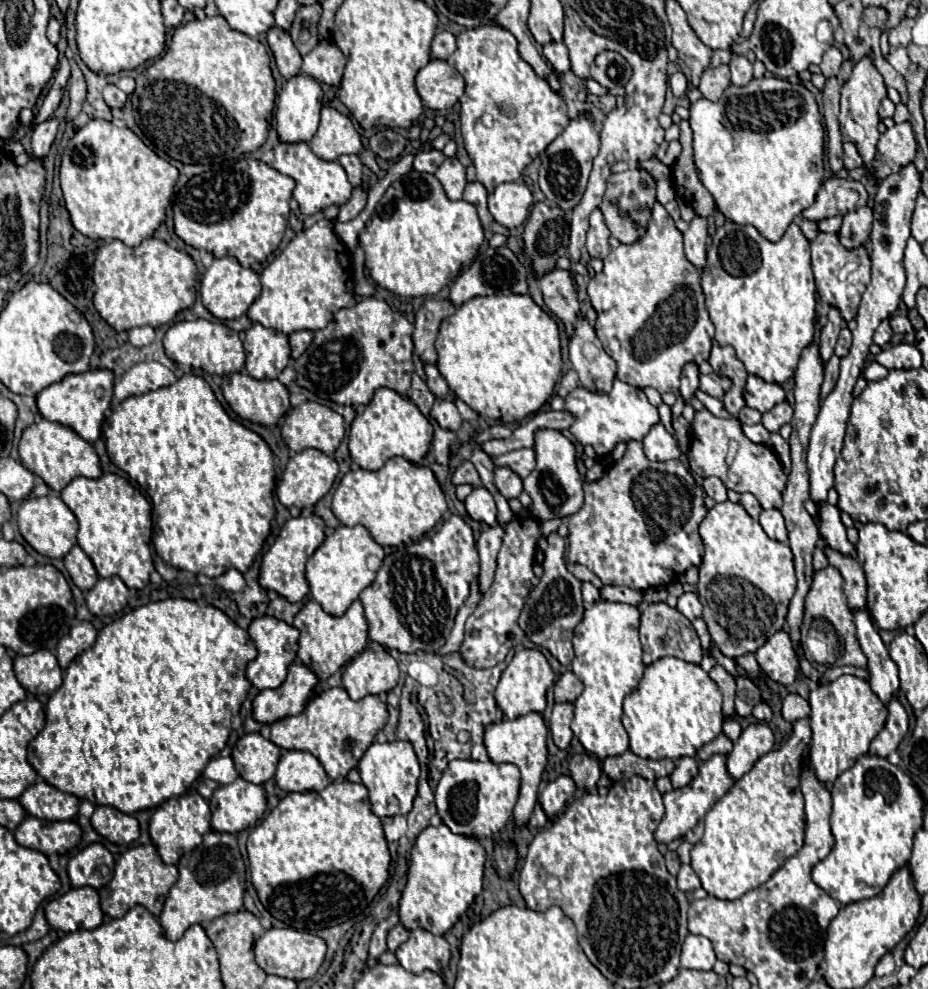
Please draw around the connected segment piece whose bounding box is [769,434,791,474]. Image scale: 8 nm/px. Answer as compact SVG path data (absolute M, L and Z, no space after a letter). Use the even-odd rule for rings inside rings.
M771 434L769 438L769 448L779 456L785 474L791 474L791 458L789 458L789 444L779 436L779 434Z

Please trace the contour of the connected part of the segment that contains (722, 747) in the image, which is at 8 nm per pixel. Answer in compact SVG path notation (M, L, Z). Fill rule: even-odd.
M721 733L710 743L704 745L697 753L698 757L706 761L715 754L728 754L733 749L734 742Z

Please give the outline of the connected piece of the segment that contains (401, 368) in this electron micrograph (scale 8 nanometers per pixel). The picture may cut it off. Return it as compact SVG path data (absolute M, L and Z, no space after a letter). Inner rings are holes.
M373 296L359 300L355 306L335 312L331 322L315 332L307 352L293 362L295 380L301 388L321 400L345 406L365 406L377 388L385 386L405 394L411 386L413 372L413 324L399 312L393 312L385 300Z

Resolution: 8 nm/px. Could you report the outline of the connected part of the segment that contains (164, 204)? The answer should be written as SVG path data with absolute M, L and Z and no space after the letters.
M99 118L75 132L59 168L73 226L87 238L121 240L125 246L139 246L165 220L177 176L177 168L149 150L129 128L117 128Z

